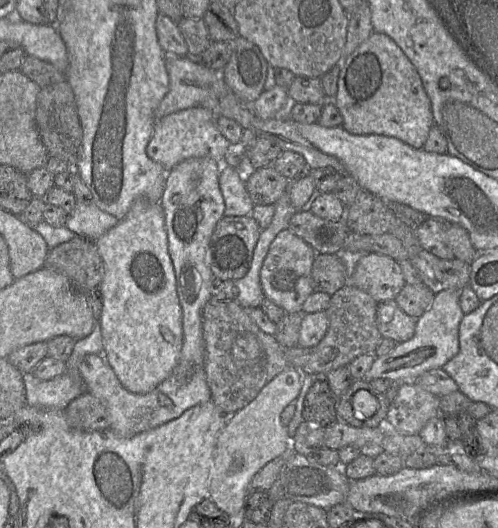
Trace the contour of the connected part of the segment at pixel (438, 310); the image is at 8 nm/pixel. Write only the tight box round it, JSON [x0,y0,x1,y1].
[366,289,465,382]

